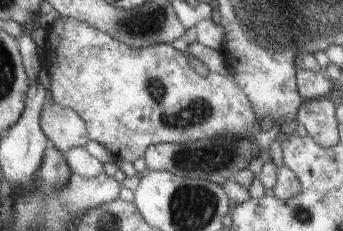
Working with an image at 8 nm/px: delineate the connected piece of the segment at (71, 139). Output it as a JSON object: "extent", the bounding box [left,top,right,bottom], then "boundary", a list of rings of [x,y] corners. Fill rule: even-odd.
{"extent":[40,100,90,154],"boundary":[[[53,100],[44,102],[40,124],[49,144],[62,154],[72,148],[83,148],[90,141],[83,119],[75,111],[63,109],[63,106],[56,104]]]}

